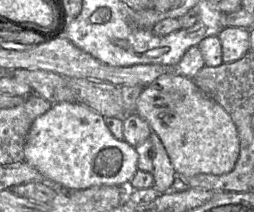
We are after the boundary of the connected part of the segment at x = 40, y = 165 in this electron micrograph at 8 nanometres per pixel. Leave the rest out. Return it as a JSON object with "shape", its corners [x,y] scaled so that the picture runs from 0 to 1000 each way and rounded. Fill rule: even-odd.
{"shape":[[[299,481],[209,491],[181,533],[134,566],[94,684],[94,759],[146,797],[181,854],[272,896],[331,896],[402,873],[508,887],[512,854],[543,802],[535,703],[492,660],[461,660],[402,542]]]}

